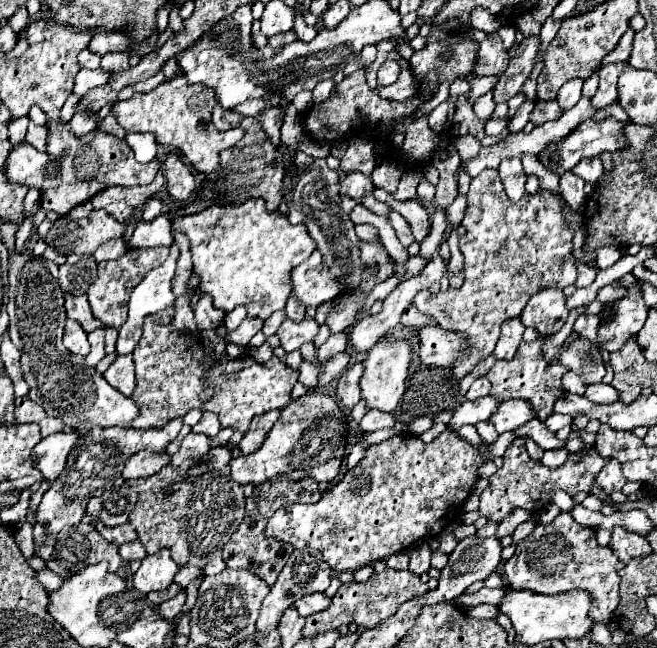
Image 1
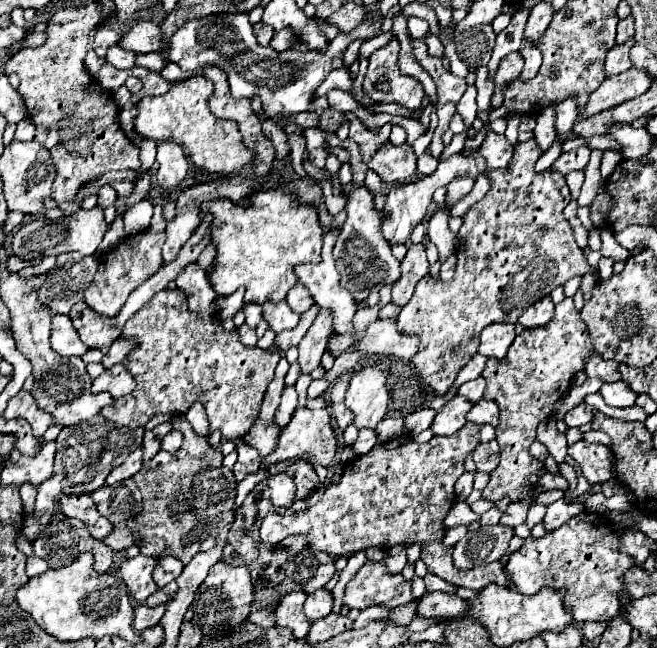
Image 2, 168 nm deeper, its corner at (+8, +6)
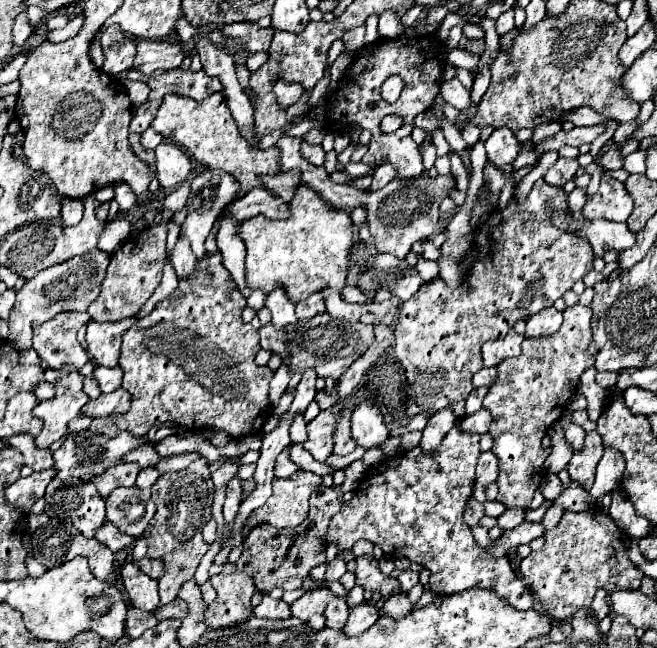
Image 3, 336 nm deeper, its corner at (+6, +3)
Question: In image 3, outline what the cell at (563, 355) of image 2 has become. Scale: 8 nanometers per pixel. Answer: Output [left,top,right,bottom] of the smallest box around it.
[484,303,594,509]

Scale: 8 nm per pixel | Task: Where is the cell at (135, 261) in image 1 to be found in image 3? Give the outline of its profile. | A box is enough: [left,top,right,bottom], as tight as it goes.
[88,225,166,321]

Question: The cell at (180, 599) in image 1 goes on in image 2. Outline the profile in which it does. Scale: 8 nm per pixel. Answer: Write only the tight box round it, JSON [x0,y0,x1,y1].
[134,604,166,632]

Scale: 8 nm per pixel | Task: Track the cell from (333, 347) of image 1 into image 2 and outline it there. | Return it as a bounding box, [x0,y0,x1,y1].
[296,230,358,334]

